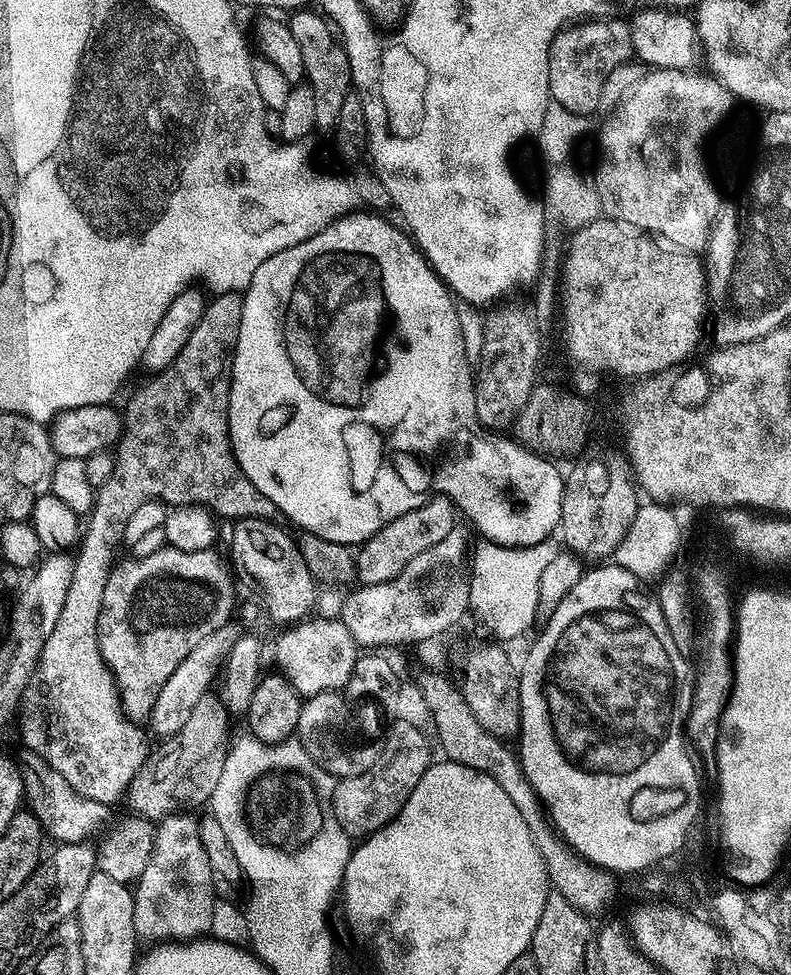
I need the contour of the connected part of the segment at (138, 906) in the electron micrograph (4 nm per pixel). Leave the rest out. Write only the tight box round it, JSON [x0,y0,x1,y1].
[134,815,218,942]

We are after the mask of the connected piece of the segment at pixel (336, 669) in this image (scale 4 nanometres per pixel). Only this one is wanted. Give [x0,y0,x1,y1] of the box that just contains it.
[276,618,358,698]

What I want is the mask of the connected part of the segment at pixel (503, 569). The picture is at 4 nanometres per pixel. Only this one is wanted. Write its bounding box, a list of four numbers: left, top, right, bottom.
[468,540,558,642]

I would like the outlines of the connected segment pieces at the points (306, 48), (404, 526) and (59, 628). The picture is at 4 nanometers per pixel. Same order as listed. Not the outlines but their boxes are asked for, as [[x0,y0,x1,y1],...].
[[287,11,353,130],[355,496,458,585],[22,482,150,806]]

